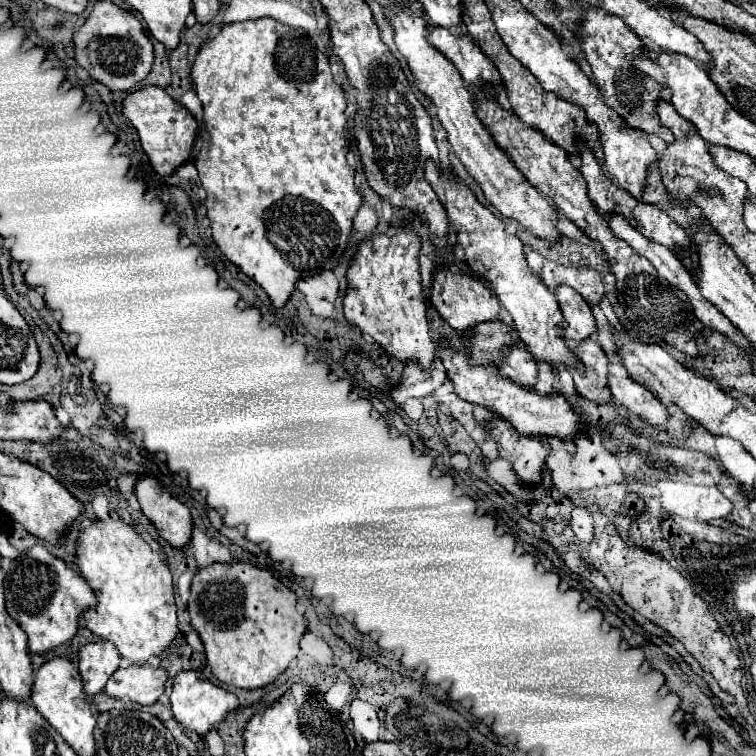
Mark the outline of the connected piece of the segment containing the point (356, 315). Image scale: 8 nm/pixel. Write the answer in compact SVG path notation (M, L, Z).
M397 229L393 237L373 235L359 245L359 251L347 271L347 293L343 299L345 319L371 335L385 353L407 363L415 361L429 369L435 359L435 341L429 335L427 305L423 299L419 275L419 237L409 229Z

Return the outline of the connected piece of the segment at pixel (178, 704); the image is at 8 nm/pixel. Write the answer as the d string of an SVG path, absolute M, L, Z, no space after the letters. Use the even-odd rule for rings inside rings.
M183 671L173 679L173 693L171 693L171 713L177 723L181 723L187 731L205 737L213 727L225 721L225 717L239 707L239 699L223 689L213 685L201 671Z

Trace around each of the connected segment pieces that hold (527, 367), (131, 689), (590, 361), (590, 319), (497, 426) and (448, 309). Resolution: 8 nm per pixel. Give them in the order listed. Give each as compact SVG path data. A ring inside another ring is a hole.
M511 347L511 355L507 355L503 363L499 363L499 371L513 383L519 383L521 387L527 387L531 391L537 385L537 363L527 349Z
M127 667L117 669L109 683L105 685L105 693L115 699L129 699L137 705L153 705L165 691L167 671L153 667Z
M587 339L587 343L579 343L579 347L575 349L575 355L585 365L585 373L579 373L575 369L569 369L569 373L573 375L573 381L581 397L597 405L611 403L611 391L607 383L609 359L605 351L593 339Z
M561 285L557 289L557 301L563 311L563 317L569 323L569 327L563 329L563 341L569 347L591 337L593 333L597 333L597 323L591 313L591 307L575 289Z
M499 417L491 421L491 437L499 447L499 457L511 459L513 469L521 481L529 485L541 481L549 455L549 449L545 449L541 437L519 435L511 423Z
M439 269L433 281L431 305L439 311L439 315L455 329L473 329L481 321L493 321L499 315L501 303L489 287L483 287L481 279L467 277L465 273L451 273L449 269Z

